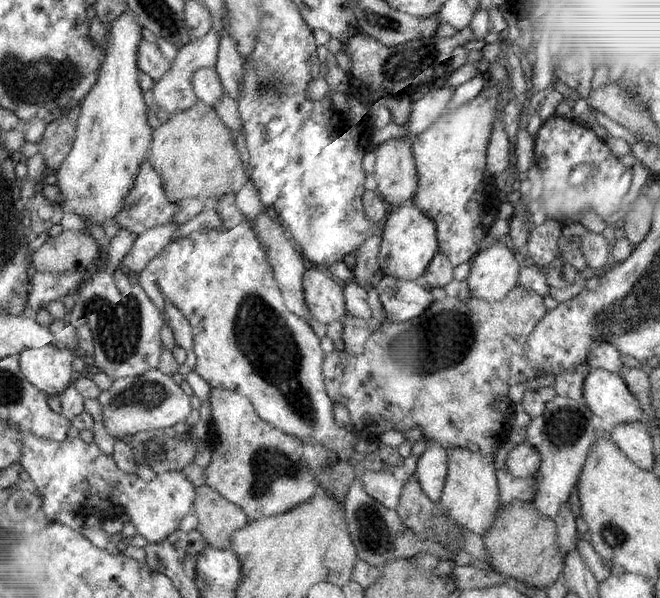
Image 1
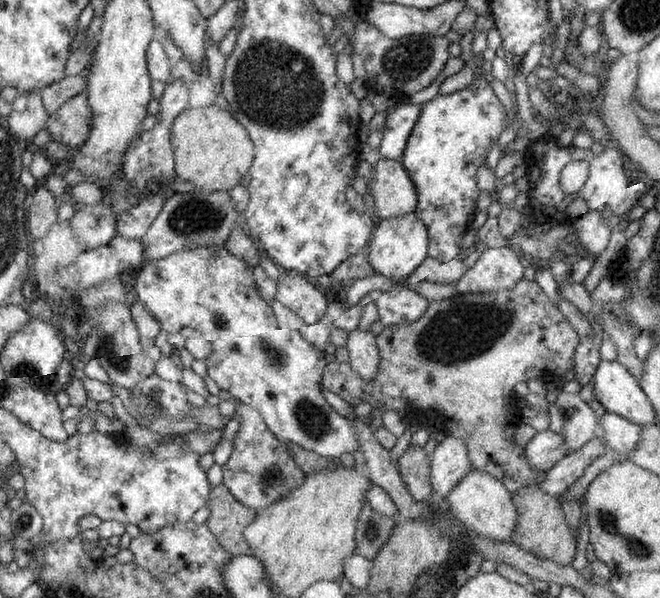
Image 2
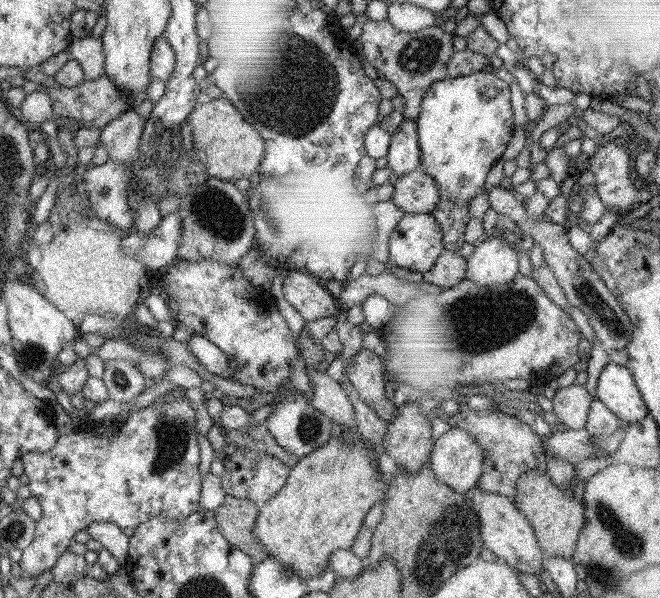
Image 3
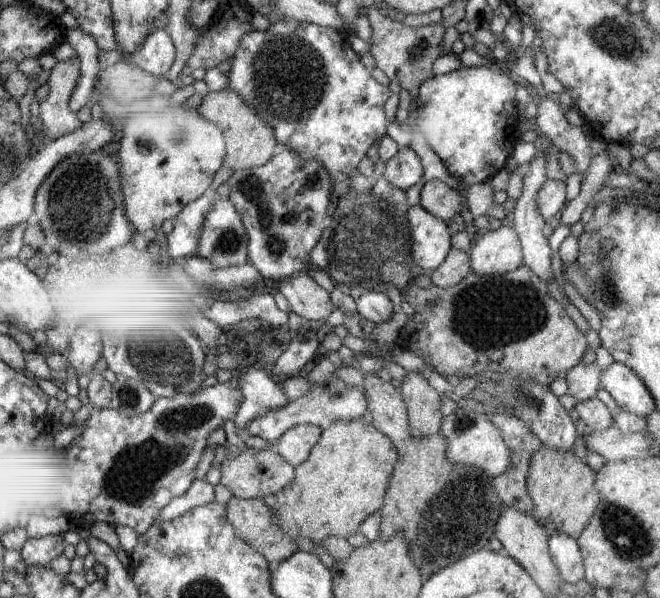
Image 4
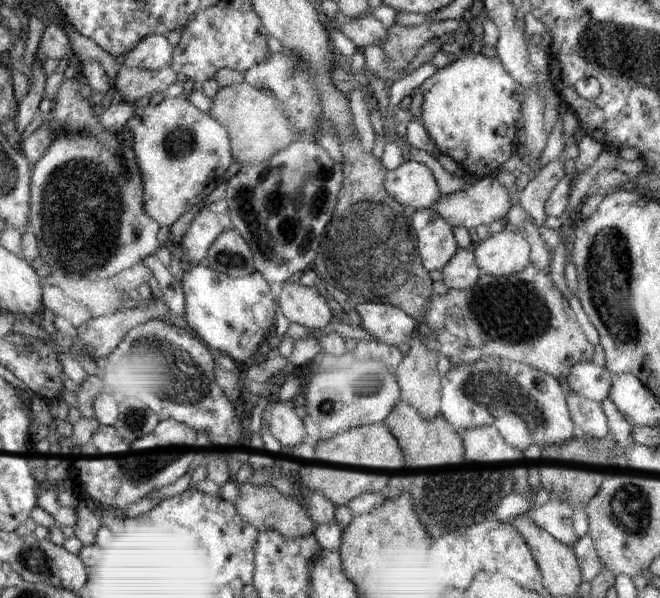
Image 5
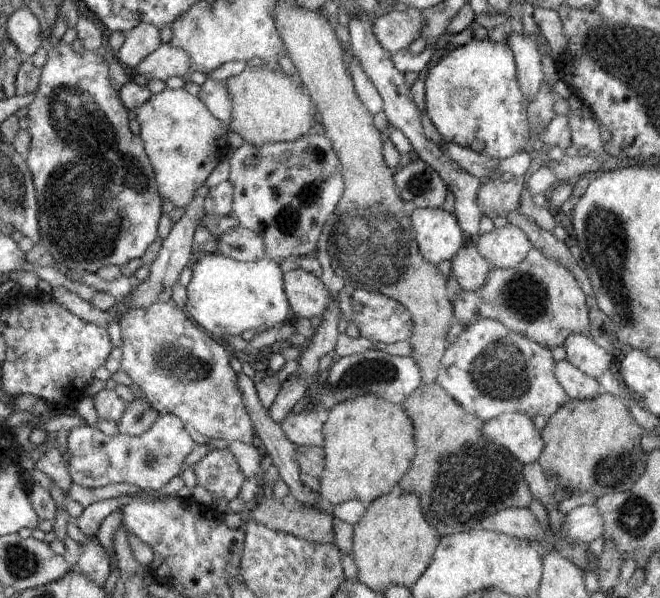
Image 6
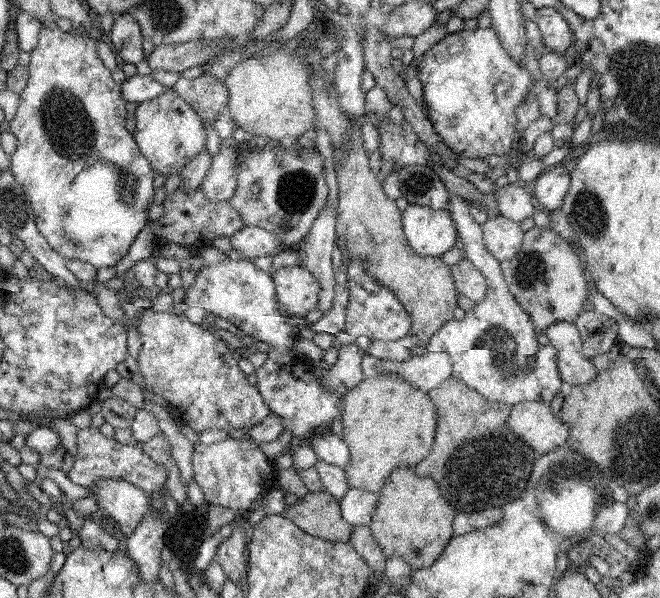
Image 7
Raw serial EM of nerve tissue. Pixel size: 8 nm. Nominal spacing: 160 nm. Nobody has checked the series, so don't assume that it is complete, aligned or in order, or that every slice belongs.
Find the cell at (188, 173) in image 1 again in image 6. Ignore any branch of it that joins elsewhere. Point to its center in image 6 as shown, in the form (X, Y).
(268, 107)

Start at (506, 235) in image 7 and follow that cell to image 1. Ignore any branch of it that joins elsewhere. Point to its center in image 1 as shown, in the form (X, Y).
(493, 274)

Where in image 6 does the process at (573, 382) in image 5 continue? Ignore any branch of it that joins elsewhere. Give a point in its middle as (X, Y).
(581, 351)

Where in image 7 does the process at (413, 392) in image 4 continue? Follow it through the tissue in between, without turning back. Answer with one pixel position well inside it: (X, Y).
(369, 227)

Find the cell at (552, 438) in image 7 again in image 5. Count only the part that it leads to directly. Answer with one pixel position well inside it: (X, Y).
(487, 447)

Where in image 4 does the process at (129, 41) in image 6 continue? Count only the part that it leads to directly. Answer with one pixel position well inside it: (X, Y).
(157, 55)

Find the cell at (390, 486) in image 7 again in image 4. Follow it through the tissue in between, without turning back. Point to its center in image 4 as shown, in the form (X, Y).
(376, 592)

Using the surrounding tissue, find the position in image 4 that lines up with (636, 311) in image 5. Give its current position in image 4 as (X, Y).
(636, 299)

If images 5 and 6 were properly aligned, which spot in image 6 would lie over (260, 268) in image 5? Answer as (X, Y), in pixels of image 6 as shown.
(260, 257)

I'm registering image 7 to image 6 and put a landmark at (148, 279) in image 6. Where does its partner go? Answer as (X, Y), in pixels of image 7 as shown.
(138, 279)

